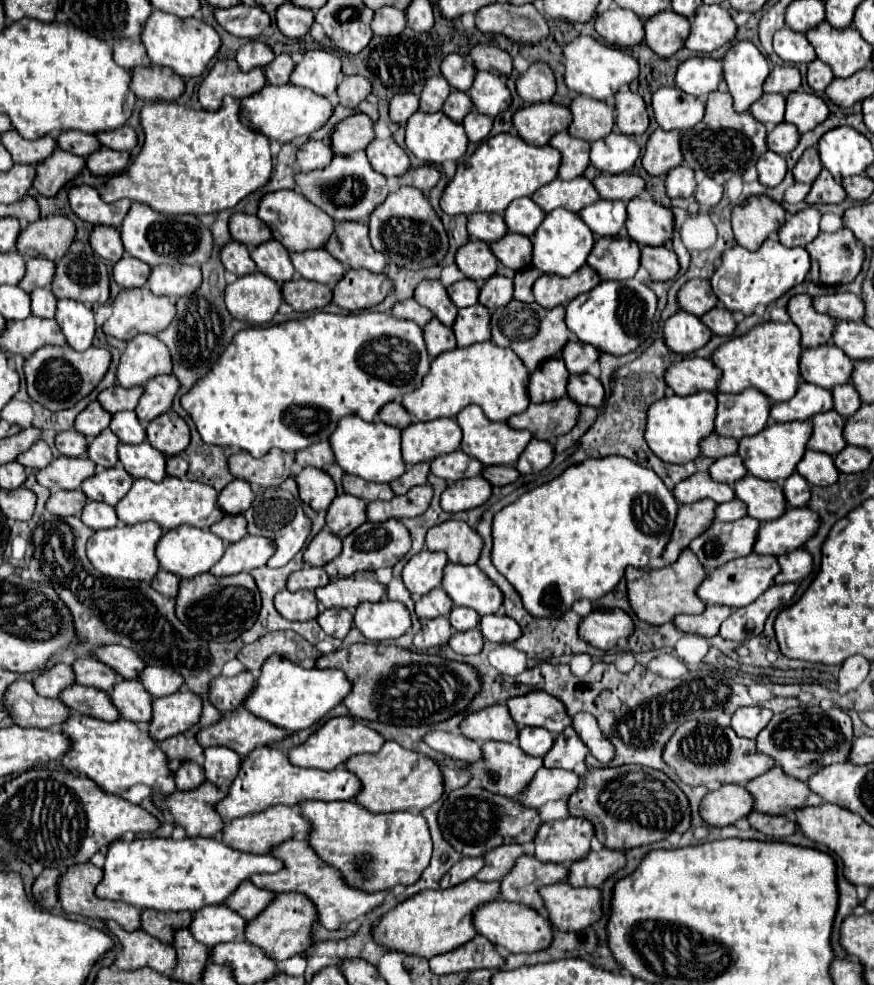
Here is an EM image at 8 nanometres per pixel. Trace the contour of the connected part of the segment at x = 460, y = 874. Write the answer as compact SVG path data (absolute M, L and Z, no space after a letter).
M462 858L460 862L456 862L450 872L442 878L440 886L442 888L450 888L450 886L456 886L456 884L462 884L470 878L476 876L476 872L480 872L484 866L484 858Z

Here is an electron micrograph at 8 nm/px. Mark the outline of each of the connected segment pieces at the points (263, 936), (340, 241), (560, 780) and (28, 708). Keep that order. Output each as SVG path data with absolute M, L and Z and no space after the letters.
M278 894L276 900L260 914L256 920L248 922L246 940L252 944L260 944L266 952L272 952L276 960L288 960L292 956L302 956L314 944L314 924L318 922L318 910L302 894Z
M336 222L334 232L324 244L324 250L348 268L382 272L386 266L384 254L372 248L368 238L368 224L364 222Z
M542 768L532 778L532 784L524 790L520 802L530 808L540 808L550 800L568 798L580 786L580 776L576 772L560 768Z
M18 680L8 688L6 708L14 722L24 728L62 728L62 724L70 716L70 710L64 702L60 702L58 698L42 698L26 680Z

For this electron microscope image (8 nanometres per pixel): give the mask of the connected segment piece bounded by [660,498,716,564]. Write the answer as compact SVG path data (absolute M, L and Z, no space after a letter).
M708 498L698 500L694 504L680 506L670 542L666 544L666 548L660 556L664 560L664 564L676 562L680 548L686 548L690 544L690 540L696 538L696 534L704 532L714 522L714 508L716 508L716 504Z

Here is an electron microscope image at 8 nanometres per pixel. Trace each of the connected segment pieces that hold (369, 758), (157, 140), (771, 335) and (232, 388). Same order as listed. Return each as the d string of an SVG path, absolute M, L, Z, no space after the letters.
M386 742L376 754L358 754L346 762L346 768L362 782L362 792L354 800L370 812L422 812L444 794L444 776L440 766L414 750L402 748L398 742Z
M224 98L216 112L192 110L178 102L152 102L140 110L140 122L144 128L144 146L136 160L120 174L106 182L106 190L100 192L104 202L128 198L142 202L162 214L214 214L226 208L234 208L250 192L258 190L270 180L272 154L270 142L264 134L246 128L238 116L238 100Z
M762 322L750 332L730 338L712 354L714 366L722 372L718 380L718 392L736 394L744 388L756 388L762 394L766 394L772 402L790 400L800 380L800 356L800 330L792 322Z
M314 312L308 318L302 320L288 320L276 326L258 326L258 328L246 328L240 330L232 342L228 344L228 348L222 352L222 356L212 364L212 368L208 370L208 374L204 374L182 398L180 404L182 408L190 414L190 418L196 424L196 430L200 434L200 438L206 444L214 444L214 446L234 446L240 450L250 452L254 458L264 456L270 448L280 448L284 452L298 452L304 450L306 446L314 444L314 442L324 442L330 438L330 434L334 432L336 424L340 418L344 416L360 416L366 422L372 422L374 416L380 412L380 408L392 400L402 400L404 394L412 392L414 388L418 388L420 380L424 378L424 372L428 372L430 368L430 360L428 360L428 352L426 352L426 344L422 338L422 328L416 326L410 320L398 320L394 316L388 314L378 314L378 312L360 312L360 314L326 314L326 312Z

